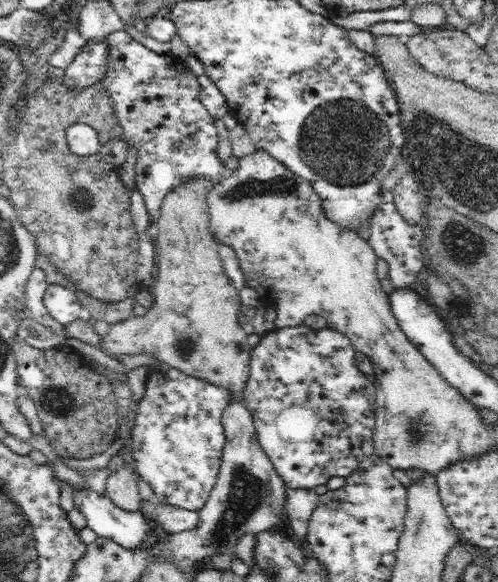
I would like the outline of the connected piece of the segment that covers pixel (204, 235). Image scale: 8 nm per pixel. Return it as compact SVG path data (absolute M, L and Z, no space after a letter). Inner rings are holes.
M191 176L171 189L161 203L160 217L155 231L157 262L152 292L155 301L143 316L131 316L123 322L111 324L102 338L100 348L112 358L123 358L127 354L155 356L158 362L167 363L189 376L206 380L221 388L229 388L238 400L244 401L243 390L249 378L249 358L252 347L247 343L244 325L239 323L241 301L239 291L225 273L219 254L219 242L209 228L210 214L206 203L207 193L214 184L204 176Z

